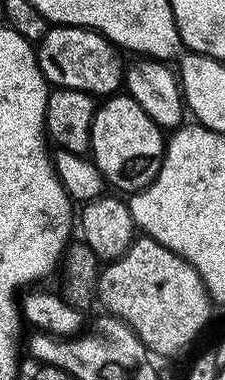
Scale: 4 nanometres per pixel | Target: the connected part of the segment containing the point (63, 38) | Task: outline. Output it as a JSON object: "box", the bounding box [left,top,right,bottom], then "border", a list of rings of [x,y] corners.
{"box":[36,24,126,98],"border":[[[59,24],[50,27],[41,41],[36,45],[39,70],[43,70],[43,78],[53,88],[66,88],[88,92],[94,98],[108,98],[122,87],[125,79],[126,61],[121,61],[122,53],[116,44],[112,44],[102,32],[90,28],[76,28],[70,24]]]}

